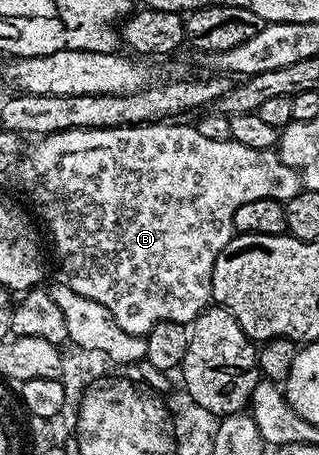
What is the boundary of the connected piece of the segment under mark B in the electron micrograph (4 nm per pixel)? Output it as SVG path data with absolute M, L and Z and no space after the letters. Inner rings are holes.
M156 123L156 124L154 124L154 125L122 125L122 126L121 126L121 127L113 127L113 128L112 128L112 129L70 129L70 130L69 130L69 131L61 131L61 132L60 132L60 133L51 133L51 134L49 134L49 135L48 135L48 136L47 136L47 137L40 137L40 138L38 138L38 140L36 140L36 141L35 141L35 142L34 142L34 144L32 144L32 145L35 145L35 146L33 146L33 147L32 147L32 149L31 149L31 150L29 150L29 148L28 148L28 149L27 149L27 150L26 150L26 153L25 153L25 156L24 156L24 157L23 157L23 158L22 158L22 160L20 160L20 161L19 161L19 162L18 162L18 165L17 165L17 171L19 171L19 185L20 185L20 187L21 187L21 188L23 188L23 189L24 189L24 191L25 191L25 192L27 192L27 197L28 197L28 199L29 199L29 200L31 200L31 205L32 205L32 207L33 207L33 208L35 208L35 209L36 209L36 211L37 211L37 212L39 212L39 217L40 217L40 219L41 219L41 220L43 220L43 225L44 225L44 226L43 226L43 225L42 225L42 228L43 228L43 229L44 229L44 230L45 230L45 233L46 233L46 229L45 229L45 228L47 228L47 233L48 233L48 235L49 235L49 236L51 236L51 241L52 241L52 243L53 243L53 244L55 244L55 257L56 257L56 259L57 259L57 260L59 260L59 269L60 269L60 271L61 271L61 272L63 272L63 275L61 275L61 277L62 277L62 280L63 280L63 281L64 281L64 282L66 282L66 283L67 283L67 285L68 285L68 286L69 286L69 287L71 287L71 288L72 288L72 290L73 290L73 291L75 291L75 292L76 292L76 293L78 293L78 295L83 295L83 296L84 296L84 297L85 297L85 298L87 298L87 299L91 299L91 300L93 300L93 301L94 301L94 302L96 302L96 303L99 303L99 304L101 304L101 306L103 306L103 307L105 307L105 308L108 308L108 309L109 309L109 311L110 311L110 312L111 312L111 313L112 313L112 315L113 315L113 319L115 319L115 320L116 320L116 321L117 321L117 325L118 325L118 327L121 327L121 329L122 329L122 330L123 330L123 331L125 331L125 332L127 332L127 333L128 333L128 334L129 334L129 335L131 335L131 336L133 336L133 337L140 337L140 338L142 338L142 337L143 337L143 336L144 336L144 335L145 335L145 334L147 334L147 333L148 333L148 332L149 332L149 330L150 330L150 329L151 329L151 328L153 328L153 326L155 326L155 325L156 325L156 324L157 324L157 323L161 323L161 322L162 322L162 321L172 321L172 322L173 322L173 323L181 323L181 324L182 324L182 325L187 325L187 324L188 324L188 323L190 323L190 322L192 322L192 321L194 321L194 320L195 320L195 318L196 318L196 317L198 317L198 316L199 316L199 314L200 314L200 313L202 313L202 312L203 312L203 310L204 310L204 309L206 309L206 308L208 308L208 306L210 306L210 305L211 305L211 304L212 304L212 299L211 299L211 276L212 276L212 275L213 275L213 263L217 263L217 255L218 255L218 254L219 254L219 253L220 253L220 252L221 252L221 251L222 251L222 249L223 249L223 248L224 248L224 247L225 247L225 243L229 243L229 242L230 242L230 241L231 241L231 239L232 239L232 236L233 236L233 234L234 234L234 233L235 233L235 228L234 228L234 227L233 227L233 215L234 215L234 214L235 214L235 212L236 212L236 211L237 211L237 207L241 207L241 203L253 203L253 202L254 202L254 201L256 201L256 200L257 200L257 199L273 199L273 200L274 200L274 201L282 201L282 202L284 202L284 203L285 203L285 202L286 202L286 201L288 201L288 200L289 200L289 199L293 199L293 195L297 195L297 194L298 194L298 193L300 193L300 191L301 191L301 184L300 184L300 172L299 172L299 171L298 171L298 170L296 170L296 169L294 169L294 168L293 168L293 167L289 167L289 166L286 166L286 165L285 165L285 163L283 163L283 162L282 162L282 159L280 159L280 158L279 158L279 155L278 155L278 152L275 152L275 151L272 151L272 150L269 150L269 149L254 149L254 148L253 148L253 147L241 147L241 143L237 143L237 142L236 142L236 141L233 141L233 140L230 140L230 141L218 141L218 140L217 140L217 139L208 139L208 138L207 138L207 137L206 137L206 135L201 135L201 131L200 131L200 130L199 130L199 128L198 128L198 127L196 127L196 126L195 126L195 125L194 125L194 124L191 124L191 125L179 125L179 124L183 124L183 123Z

